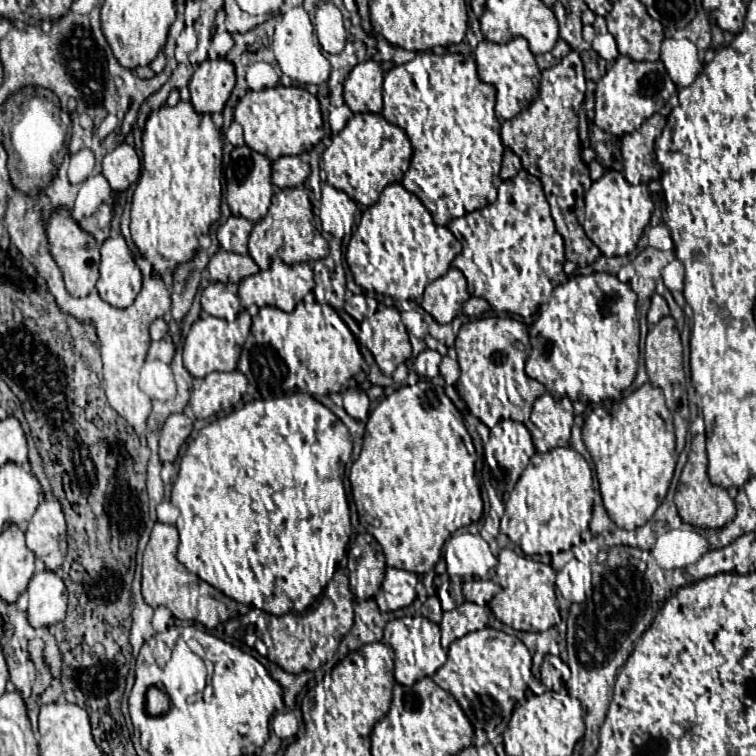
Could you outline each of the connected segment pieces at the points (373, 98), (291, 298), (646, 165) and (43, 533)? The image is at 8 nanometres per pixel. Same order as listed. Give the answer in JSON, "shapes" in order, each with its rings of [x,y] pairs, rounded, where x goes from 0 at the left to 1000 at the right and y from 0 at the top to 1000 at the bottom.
{"shapes":[[[[497,79],[476,82],[466,90],[455,108],[455,132],[468,151],[505,146],[505,103],[508,93]]],[[[365,341],[360,347],[360,352],[352,360],[341,360],[336,365],[328,365],[317,373],[315,378],[315,392],[323,407],[331,407],[333,402],[339,402],[341,407],[347,405],[365,405],[376,413],[386,413],[392,407],[392,402],[415,381],[415,362],[413,354],[399,347],[399,349],[376,349],[370,341]]],[[[866,149],[849,164],[847,172],[823,183],[825,235],[833,243],[857,242],[873,235],[873,224],[866,216],[865,192],[882,163],[873,149]]],[[[74,659],[58,661],[50,669],[45,685],[37,690],[34,722],[61,749],[61,754],[79,754],[87,735],[87,690]]]]}

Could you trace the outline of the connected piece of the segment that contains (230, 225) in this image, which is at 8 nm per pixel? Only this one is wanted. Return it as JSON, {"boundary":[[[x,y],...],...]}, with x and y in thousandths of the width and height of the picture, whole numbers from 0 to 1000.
{"boundary":[[[304,286],[286,307],[291,325],[299,333],[310,336],[328,336],[328,312],[333,304],[333,294],[320,286]]]}

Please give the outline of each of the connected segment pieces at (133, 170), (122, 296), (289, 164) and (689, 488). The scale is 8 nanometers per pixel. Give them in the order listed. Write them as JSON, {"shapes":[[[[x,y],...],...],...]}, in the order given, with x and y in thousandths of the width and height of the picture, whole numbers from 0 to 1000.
{"shapes":[[[[159,190],[135,212],[135,230],[146,241],[148,251],[164,254],[185,233],[185,212],[175,193]]],[[[161,312],[143,315],[135,328],[132,368],[127,384],[151,407],[169,407],[188,381],[188,362]]],[[[373,206],[360,217],[360,241],[370,249],[392,249],[410,233],[410,220],[394,206]]],[[[931,574],[915,579],[915,590],[913,590],[913,598],[910,598],[910,611],[907,611],[907,616],[902,622],[897,651],[894,651],[892,661],[894,661],[894,672],[897,672],[897,680],[899,680],[902,690],[915,693],[921,698],[950,701],[950,698],[963,696],[971,688],[974,669],[971,669],[971,661],[966,659],[963,648],[958,648],[952,643],[944,643],[937,635],[937,627],[934,627],[937,608],[934,608],[934,587],[931,587],[931,582],[934,582]]]]}

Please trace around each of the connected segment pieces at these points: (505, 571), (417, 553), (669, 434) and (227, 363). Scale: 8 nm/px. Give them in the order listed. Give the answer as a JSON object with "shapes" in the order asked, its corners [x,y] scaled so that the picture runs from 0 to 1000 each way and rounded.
{"shapes":[[[[667,725],[659,733],[656,767],[653,767],[664,775],[664,780],[648,794],[646,802],[661,823],[677,828],[680,833],[696,833],[696,836],[725,833],[735,825],[735,817],[741,815],[735,802],[734,767],[735,757],[730,749],[706,743],[694,734],[685,735],[677,728]]],[[[556,503],[550,511],[532,511],[511,524],[489,545],[481,577],[479,598],[462,624],[476,693],[503,717],[511,749],[548,759],[571,757],[582,741],[582,728],[590,712],[606,698],[632,690],[639,680],[635,643],[628,630],[631,601],[611,548],[590,524],[587,513],[574,513],[571,505]]],[[[860,505],[823,526],[820,534],[802,532],[783,542],[770,563],[770,582],[788,616],[794,653],[810,690],[828,701],[854,693],[881,659],[892,616],[892,563],[878,534],[878,519]]],[[[323,410],[307,426],[299,426],[294,421],[270,418],[262,426],[254,429],[251,442],[246,444],[243,455],[243,484],[257,500],[270,500],[278,492],[307,492],[312,489],[315,474],[325,447],[331,442],[333,419]]]]}

